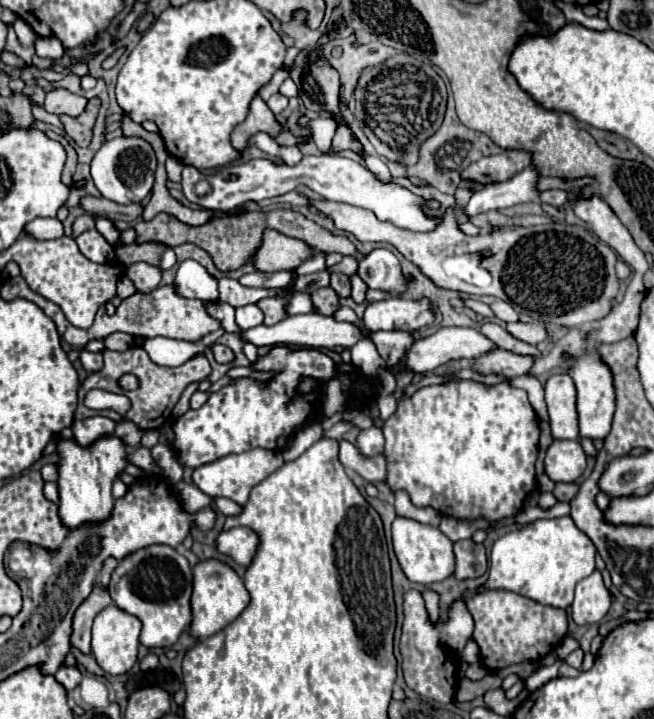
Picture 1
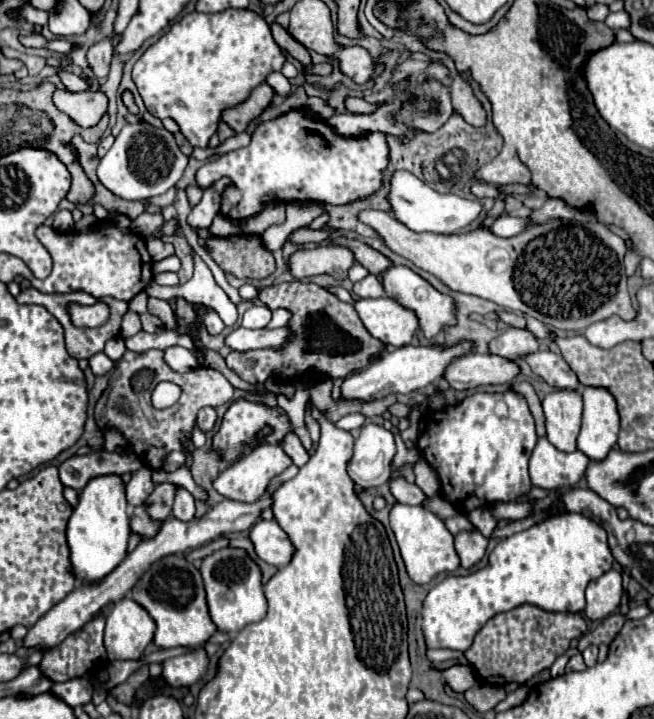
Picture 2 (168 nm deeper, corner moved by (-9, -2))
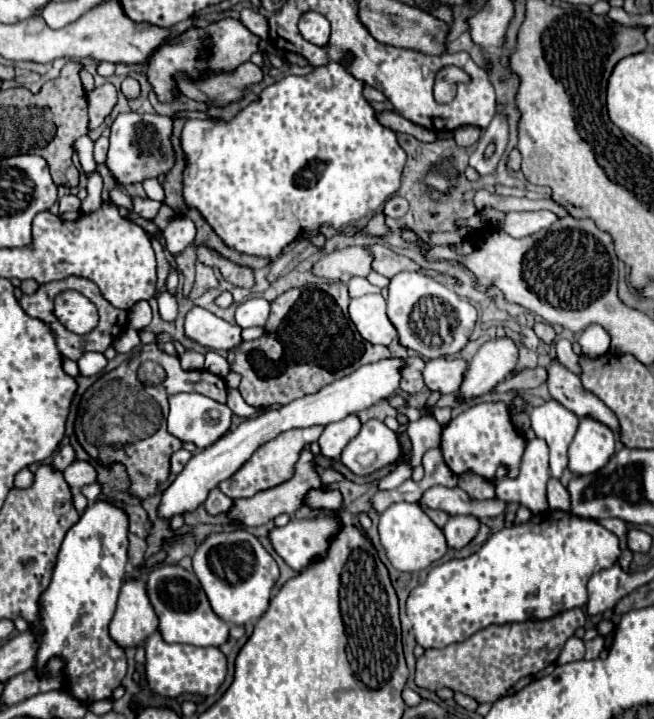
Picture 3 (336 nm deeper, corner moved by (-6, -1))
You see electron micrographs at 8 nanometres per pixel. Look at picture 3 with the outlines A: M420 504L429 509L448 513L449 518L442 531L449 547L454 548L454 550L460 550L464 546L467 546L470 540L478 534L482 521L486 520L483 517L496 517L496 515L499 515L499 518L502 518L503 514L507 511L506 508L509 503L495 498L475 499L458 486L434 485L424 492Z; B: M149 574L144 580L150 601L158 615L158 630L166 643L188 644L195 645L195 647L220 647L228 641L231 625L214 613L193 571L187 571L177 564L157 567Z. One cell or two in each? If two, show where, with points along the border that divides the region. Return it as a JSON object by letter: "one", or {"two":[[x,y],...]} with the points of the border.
{"A":{"two":[[449,516],[451,514],[470,513],[481,521]]},"B":"one"}

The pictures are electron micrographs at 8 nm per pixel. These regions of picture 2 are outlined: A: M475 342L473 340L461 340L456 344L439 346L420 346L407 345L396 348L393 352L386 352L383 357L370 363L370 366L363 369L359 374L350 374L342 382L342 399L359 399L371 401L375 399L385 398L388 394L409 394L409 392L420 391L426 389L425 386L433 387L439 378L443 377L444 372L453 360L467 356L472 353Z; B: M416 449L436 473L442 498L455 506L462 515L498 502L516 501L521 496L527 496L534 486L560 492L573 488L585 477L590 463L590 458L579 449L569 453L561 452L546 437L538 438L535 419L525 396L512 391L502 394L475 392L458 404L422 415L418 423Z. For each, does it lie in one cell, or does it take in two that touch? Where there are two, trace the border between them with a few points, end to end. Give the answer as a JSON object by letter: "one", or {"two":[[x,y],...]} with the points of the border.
{"A":"one","B":{"two":[[538,438],[528,460],[528,474],[533,486]]}}

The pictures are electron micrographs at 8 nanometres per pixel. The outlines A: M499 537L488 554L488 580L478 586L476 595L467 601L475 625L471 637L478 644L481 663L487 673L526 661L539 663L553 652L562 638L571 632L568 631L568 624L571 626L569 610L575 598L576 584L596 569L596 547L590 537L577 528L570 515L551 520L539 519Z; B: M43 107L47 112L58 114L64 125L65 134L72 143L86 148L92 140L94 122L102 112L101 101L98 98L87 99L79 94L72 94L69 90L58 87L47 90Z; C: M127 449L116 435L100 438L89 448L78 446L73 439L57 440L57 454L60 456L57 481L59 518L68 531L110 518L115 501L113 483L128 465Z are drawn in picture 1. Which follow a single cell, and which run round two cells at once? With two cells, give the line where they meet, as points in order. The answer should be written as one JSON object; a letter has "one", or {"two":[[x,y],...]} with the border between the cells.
{"A":{"two":[[476,593],[491,589],[509,590],[529,597],[539,603],[568,610]]},"B":{"two":[[89,99],[82,112],[77,116],[60,115]]},"C":"one"}

